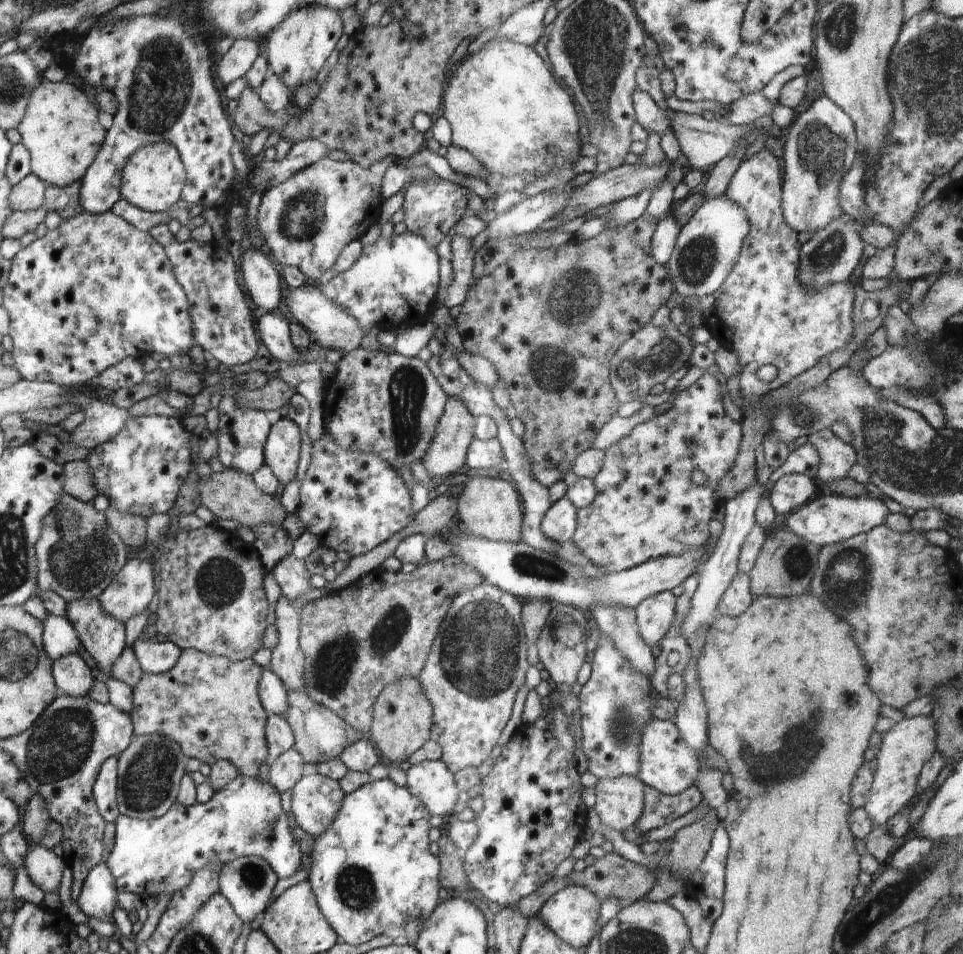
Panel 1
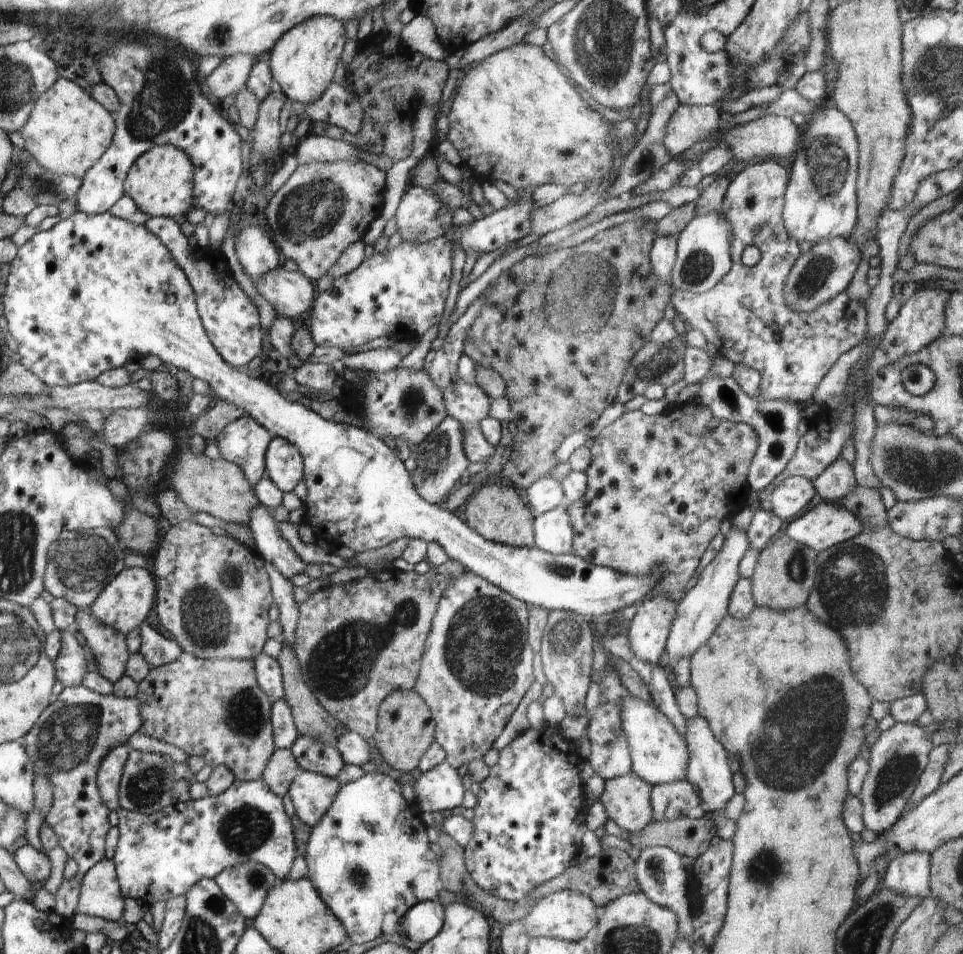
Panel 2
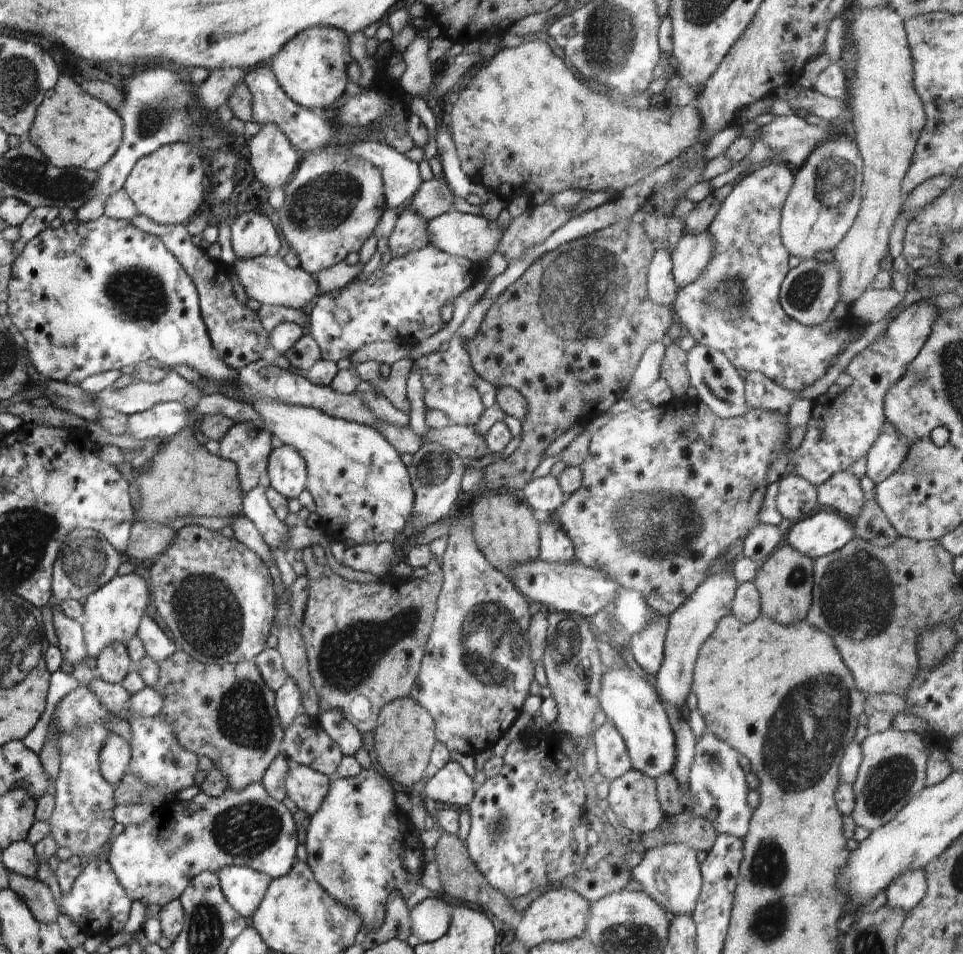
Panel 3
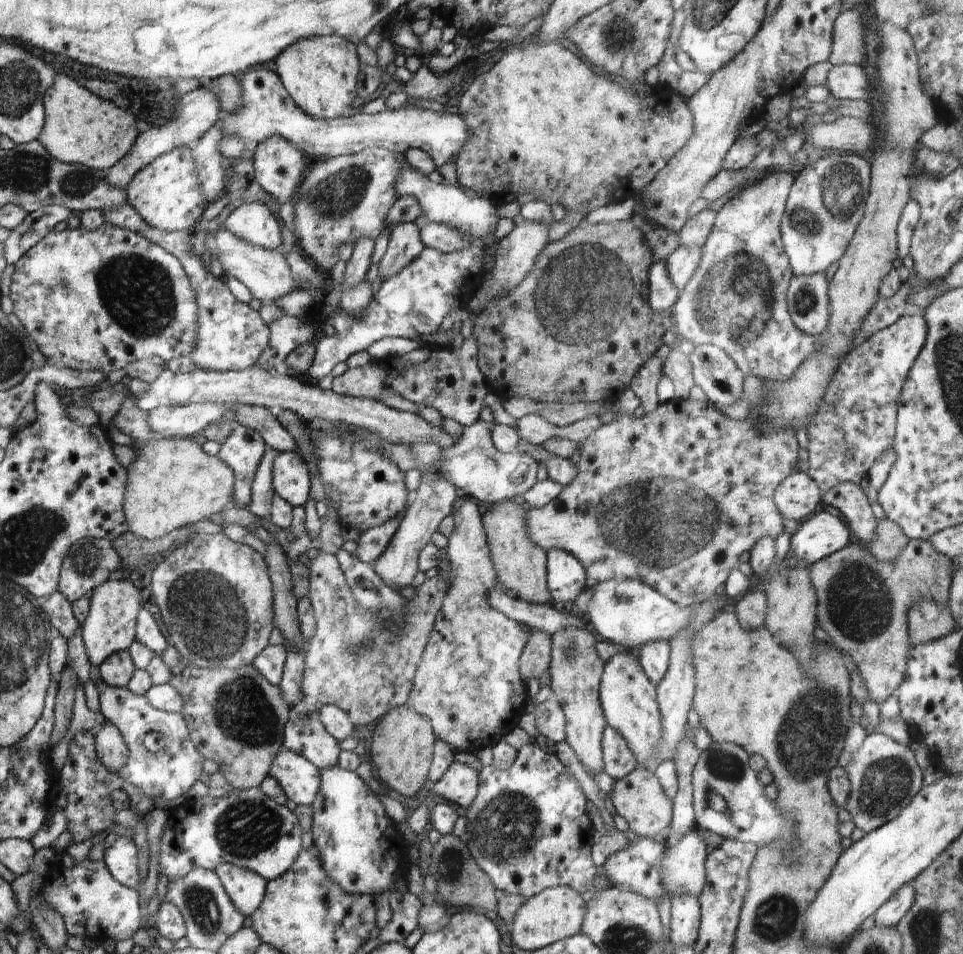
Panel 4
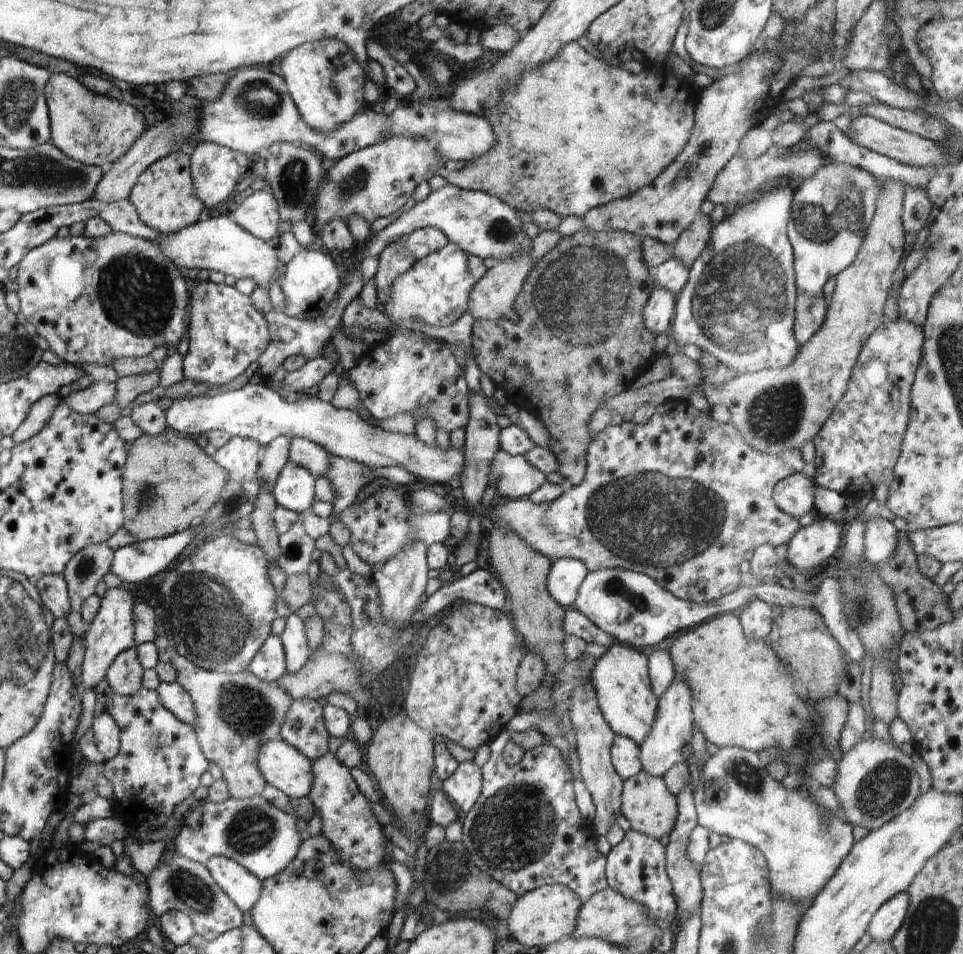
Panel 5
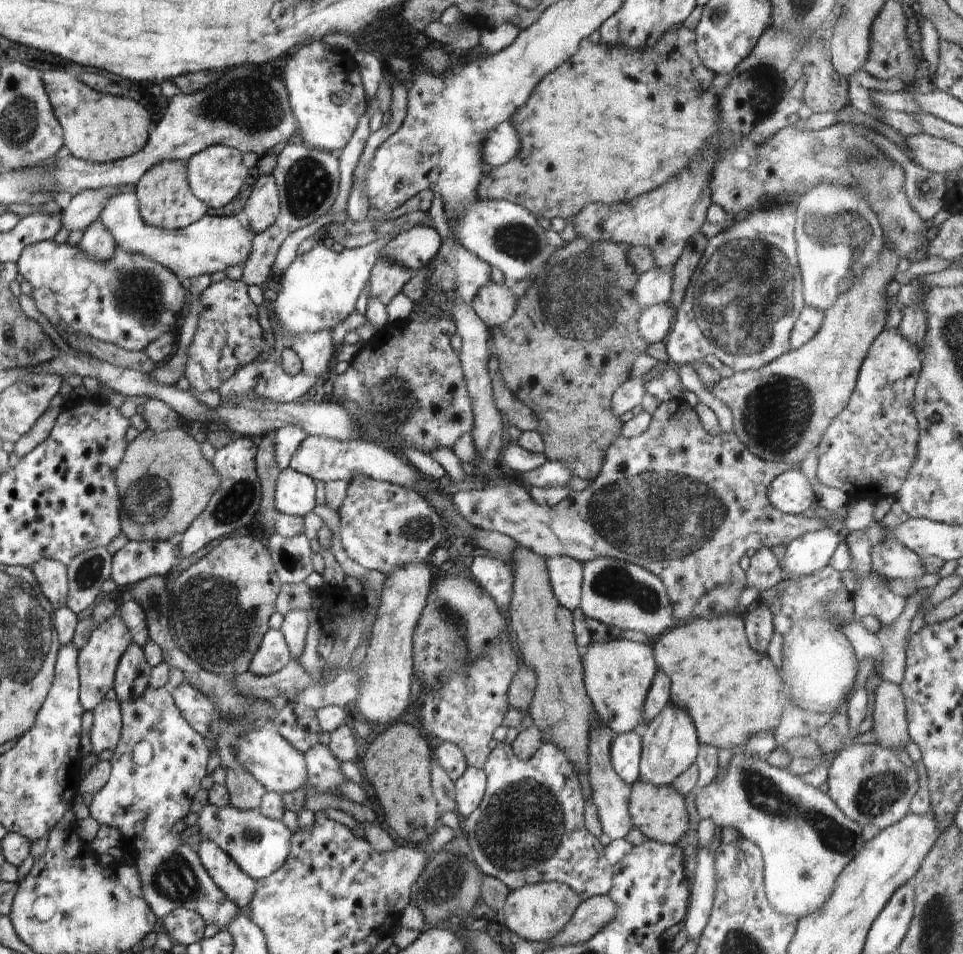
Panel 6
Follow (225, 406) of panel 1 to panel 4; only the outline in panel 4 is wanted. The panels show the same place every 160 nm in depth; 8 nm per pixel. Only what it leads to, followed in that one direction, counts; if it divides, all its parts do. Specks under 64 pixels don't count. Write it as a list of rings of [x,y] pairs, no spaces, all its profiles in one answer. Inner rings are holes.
[[[236,425],[221,444],[217,456],[232,470],[235,476],[233,498],[226,506],[247,508],[255,474],[265,453],[266,443],[258,431],[244,425]]]

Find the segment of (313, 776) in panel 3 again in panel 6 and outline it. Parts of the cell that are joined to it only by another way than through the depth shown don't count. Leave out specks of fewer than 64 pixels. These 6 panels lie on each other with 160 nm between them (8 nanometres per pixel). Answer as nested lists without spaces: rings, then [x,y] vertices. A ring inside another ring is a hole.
[[[265,726],[261,730],[252,730],[248,734],[238,736],[236,740],[236,760],[244,770],[248,770],[265,791],[275,791],[280,795],[294,792],[307,784],[307,770],[304,755],[293,748],[271,726]]]

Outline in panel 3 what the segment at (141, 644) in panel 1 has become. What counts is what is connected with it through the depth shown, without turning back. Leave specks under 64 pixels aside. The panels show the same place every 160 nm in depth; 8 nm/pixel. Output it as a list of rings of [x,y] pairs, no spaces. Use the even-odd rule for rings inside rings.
[[[149,616],[142,618],[136,636],[143,642],[145,655],[160,663],[177,651],[177,646]]]

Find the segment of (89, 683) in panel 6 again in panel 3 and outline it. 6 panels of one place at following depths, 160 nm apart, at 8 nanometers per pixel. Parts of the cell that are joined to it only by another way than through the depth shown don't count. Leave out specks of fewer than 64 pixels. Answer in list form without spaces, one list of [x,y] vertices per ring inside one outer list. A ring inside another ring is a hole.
[[[137,573],[118,575],[112,581],[101,586],[96,593],[90,594],[83,606],[83,624],[88,656],[98,657],[106,647],[112,644],[127,644],[140,628],[140,618],[150,602],[150,592],[146,580]]]

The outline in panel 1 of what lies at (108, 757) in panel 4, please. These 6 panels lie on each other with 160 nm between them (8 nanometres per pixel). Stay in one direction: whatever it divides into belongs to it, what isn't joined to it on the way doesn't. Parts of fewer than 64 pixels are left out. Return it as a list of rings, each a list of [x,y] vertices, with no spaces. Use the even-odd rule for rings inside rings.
[[[118,755],[108,758],[100,768],[93,787],[93,796],[105,823],[115,822],[119,816],[116,803],[118,782]]]

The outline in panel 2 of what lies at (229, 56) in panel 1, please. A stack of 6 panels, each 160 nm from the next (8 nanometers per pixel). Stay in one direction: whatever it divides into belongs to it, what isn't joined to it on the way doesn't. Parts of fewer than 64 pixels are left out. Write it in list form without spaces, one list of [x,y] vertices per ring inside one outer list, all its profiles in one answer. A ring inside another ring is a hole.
[[[246,54],[227,57],[205,78],[206,92],[221,101],[232,92],[238,92],[245,86],[254,63],[255,59]]]

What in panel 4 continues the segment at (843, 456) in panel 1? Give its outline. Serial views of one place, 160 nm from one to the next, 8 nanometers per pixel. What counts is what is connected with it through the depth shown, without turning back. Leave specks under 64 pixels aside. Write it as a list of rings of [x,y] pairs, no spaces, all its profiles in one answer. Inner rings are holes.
[[[841,482],[822,495],[822,502],[842,512],[852,532],[866,545],[872,542],[878,519],[874,517],[866,493],[859,484]]]

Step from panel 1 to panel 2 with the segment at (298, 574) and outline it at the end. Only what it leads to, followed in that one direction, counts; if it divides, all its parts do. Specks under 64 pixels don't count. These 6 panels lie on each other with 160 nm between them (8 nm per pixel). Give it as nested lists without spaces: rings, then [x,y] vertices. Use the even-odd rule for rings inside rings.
[[[259,504],[251,511],[248,527],[254,540],[254,547],[262,558],[273,564],[284,578],[292,580],[296,574],[304,573],[307,564],[286,540],[280,537],[277,524],[265,506]]]

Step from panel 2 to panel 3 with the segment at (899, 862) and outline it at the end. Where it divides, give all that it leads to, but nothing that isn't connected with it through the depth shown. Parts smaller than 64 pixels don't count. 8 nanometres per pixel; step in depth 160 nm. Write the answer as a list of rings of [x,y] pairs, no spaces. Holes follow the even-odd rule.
[[[914,869],[898,875],[885,888],[887,903],[891,907],[912,910],[923,898],[927,891],[927,880],[924,869]]]

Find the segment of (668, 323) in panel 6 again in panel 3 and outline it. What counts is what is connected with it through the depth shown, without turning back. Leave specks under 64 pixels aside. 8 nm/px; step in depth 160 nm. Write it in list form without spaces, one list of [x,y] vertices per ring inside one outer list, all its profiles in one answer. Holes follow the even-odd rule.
[[[655,249],[647,270],[647,295],[653,303],[672,307],[678,288],[672,276],[671,251]]]

